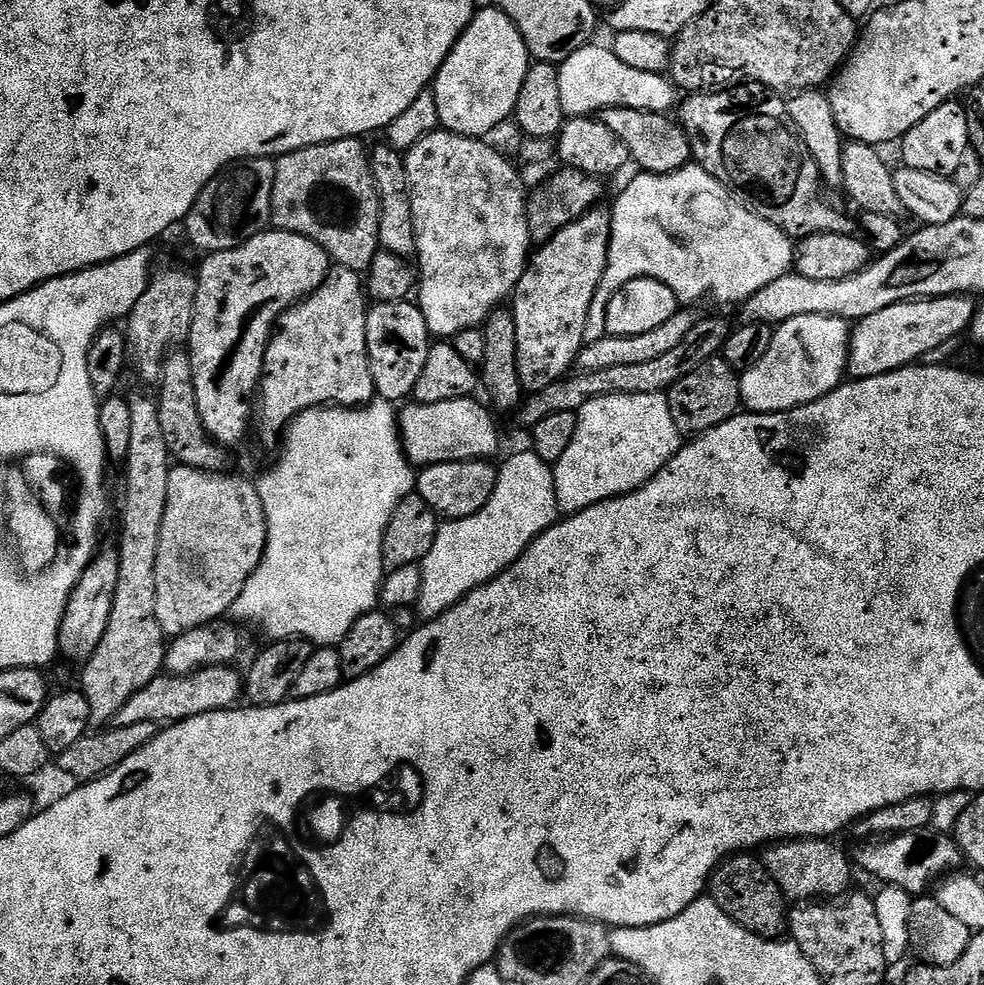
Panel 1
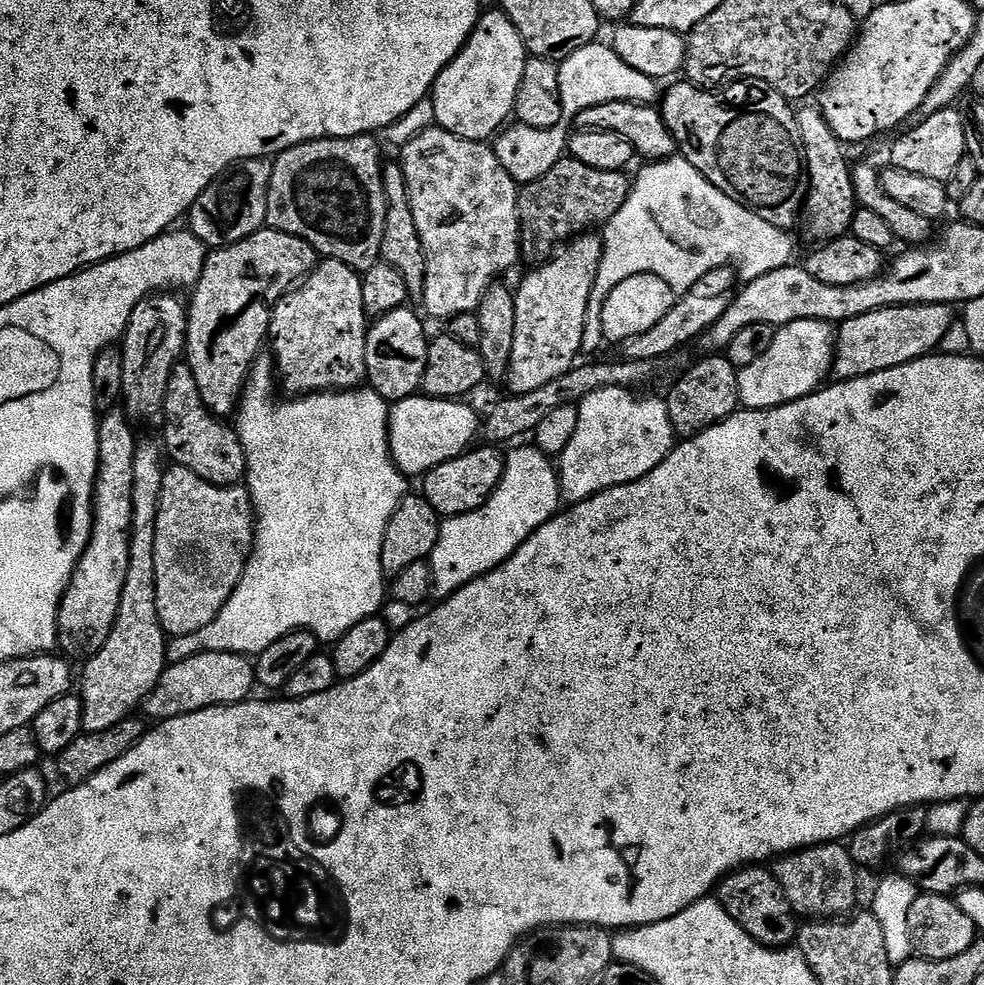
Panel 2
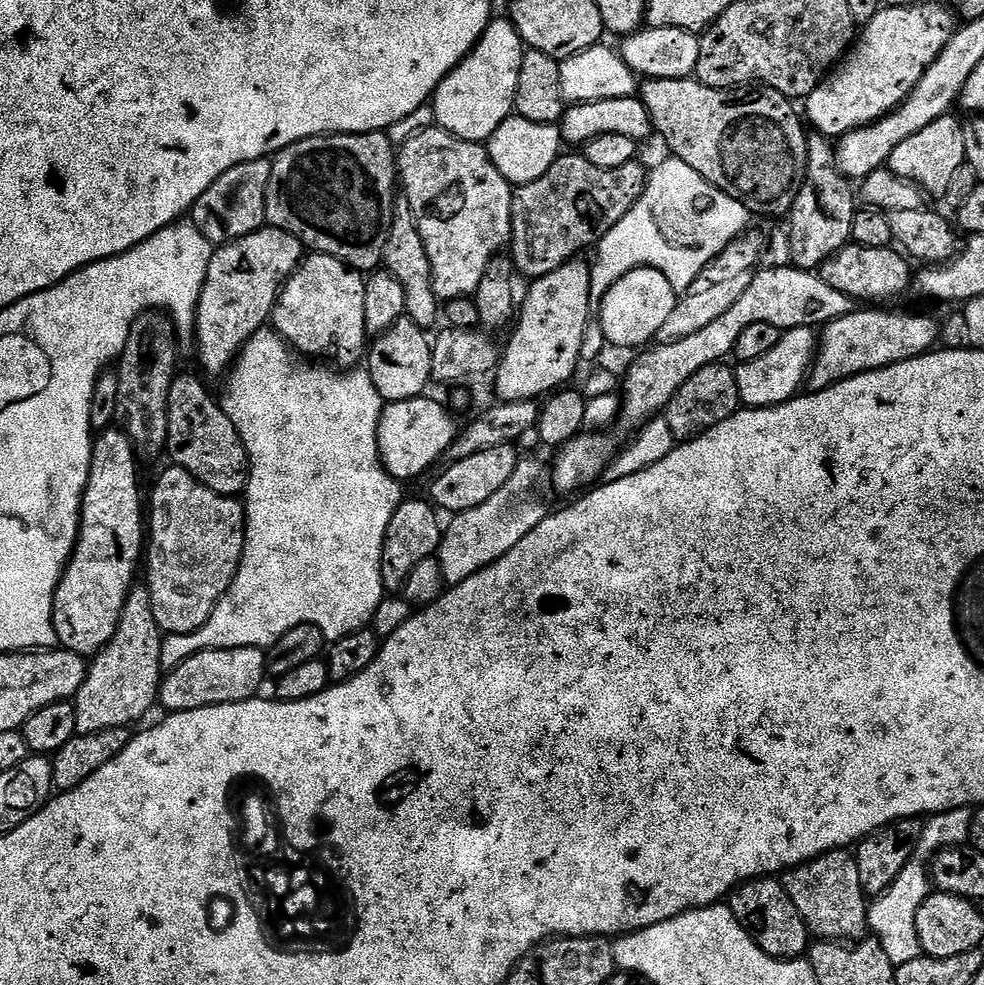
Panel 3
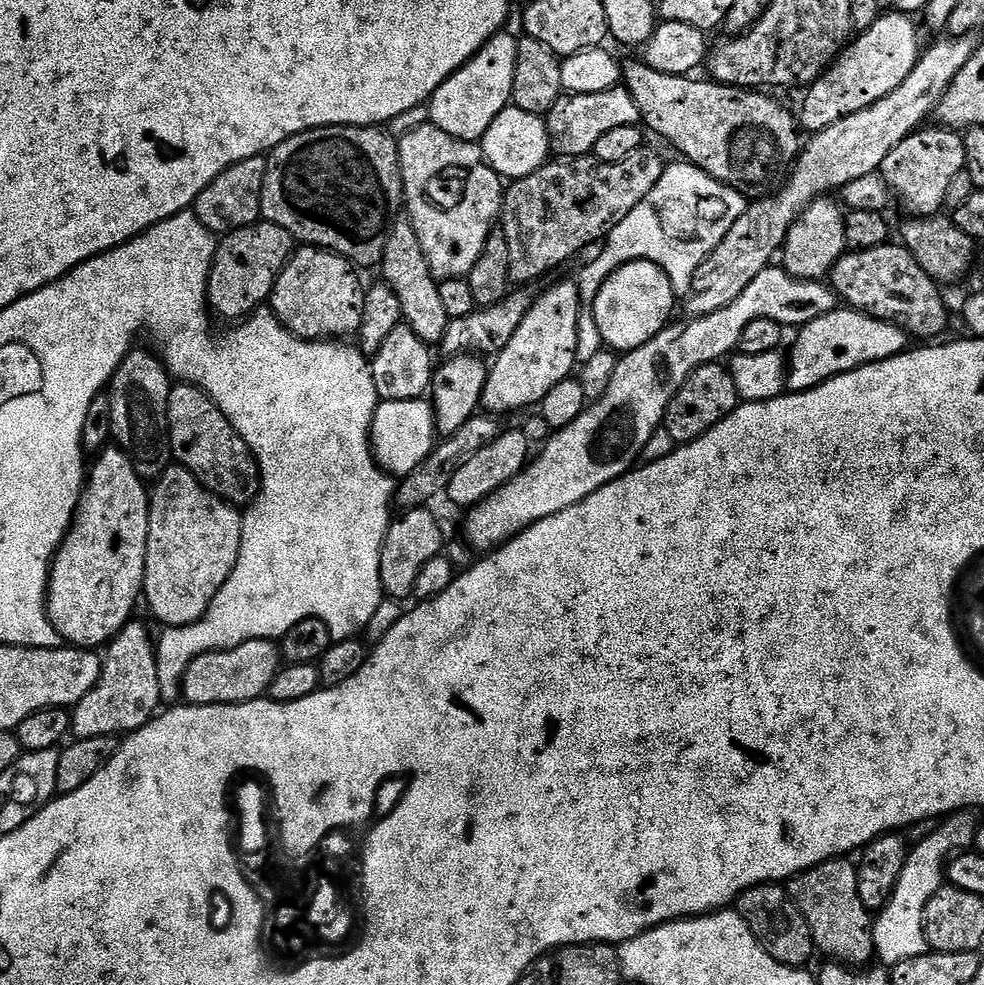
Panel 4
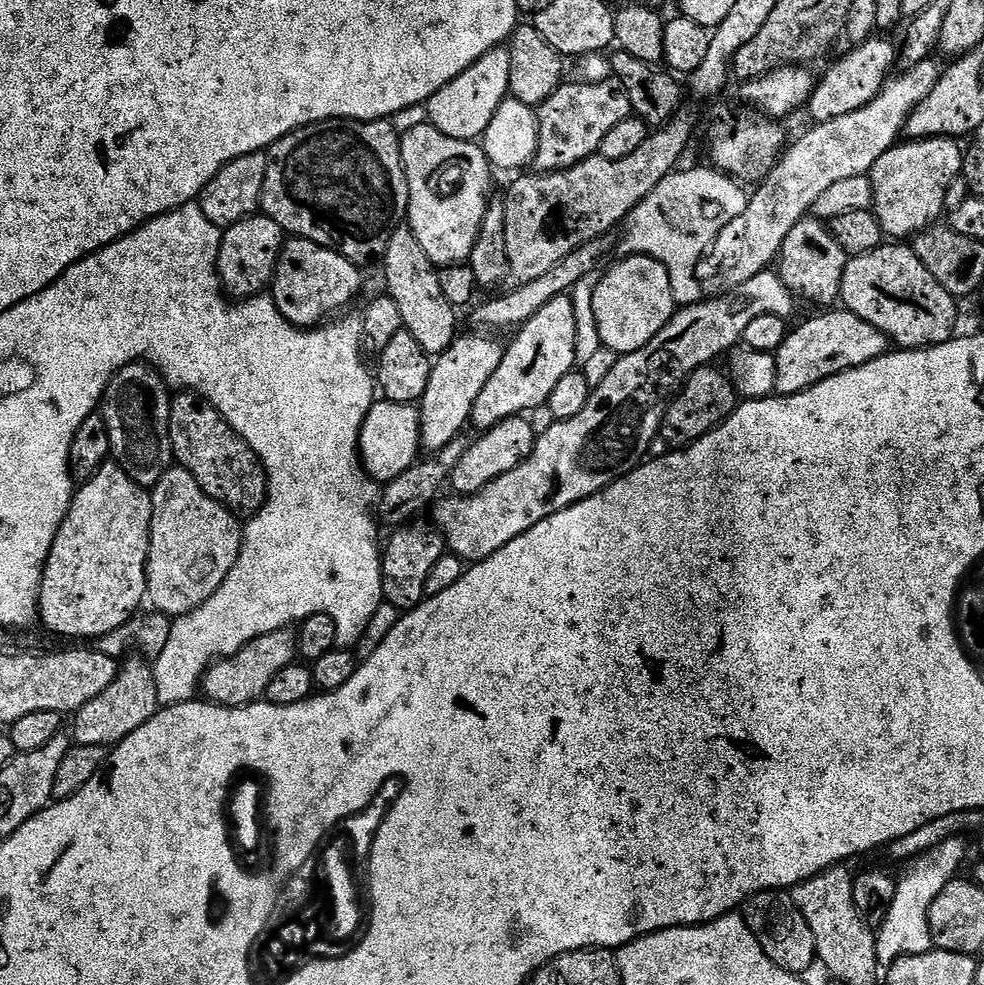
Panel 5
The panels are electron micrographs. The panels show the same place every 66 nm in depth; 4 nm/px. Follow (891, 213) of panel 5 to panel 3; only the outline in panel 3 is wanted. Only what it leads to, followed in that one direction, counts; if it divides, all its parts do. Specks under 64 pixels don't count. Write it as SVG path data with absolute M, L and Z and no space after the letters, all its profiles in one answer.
M949 114L938 118L930 122L926 130L918 130L918 134L906 138L902 146L894 146L894 154L890 154L886 167L894 174L898 174L898 178L916 184L921 192L929 197L942 198L950 186L952 175L957 172L958 166L965 163L966 146L962 146L964 125L954 117L955 115Z

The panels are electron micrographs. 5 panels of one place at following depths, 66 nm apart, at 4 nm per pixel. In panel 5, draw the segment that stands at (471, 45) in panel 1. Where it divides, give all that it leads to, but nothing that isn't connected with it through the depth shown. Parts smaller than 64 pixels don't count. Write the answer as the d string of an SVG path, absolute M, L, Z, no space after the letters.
M507 47L492 48L482 58L478 58L478 62L471 64L462 74L458 74L458 78L454 78L446 86L442 86L442 90L438 90L427 100L428 123L433 124L438 130L442 130L442 134L446 134L450 138L479 141L490 125L490 120L497 113L499 106L510 96L509 86L510 54Z

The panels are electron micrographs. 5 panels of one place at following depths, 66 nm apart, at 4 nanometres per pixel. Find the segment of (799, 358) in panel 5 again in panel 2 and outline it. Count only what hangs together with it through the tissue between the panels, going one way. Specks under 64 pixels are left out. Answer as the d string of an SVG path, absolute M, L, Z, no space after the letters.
M903 304L897 308L874 310L870 314L843 321L834 332L836 353L832 356L831 375L837 381L853 380L935 353L939 349L936 347L947 338L948 331L952 328L952 312L954 308L950 304Z

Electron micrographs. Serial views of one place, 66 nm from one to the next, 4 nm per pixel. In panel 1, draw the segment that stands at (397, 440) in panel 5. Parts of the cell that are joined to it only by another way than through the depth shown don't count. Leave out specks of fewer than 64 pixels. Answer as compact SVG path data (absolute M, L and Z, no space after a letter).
M463 396L450 402L412 402L404 406L409 408L401 407L398 412L400 440L404 443L404 452L413 465L427 466L455 460L492 458L500 448L500 432L492 421L493 413L481 404L472 396Z

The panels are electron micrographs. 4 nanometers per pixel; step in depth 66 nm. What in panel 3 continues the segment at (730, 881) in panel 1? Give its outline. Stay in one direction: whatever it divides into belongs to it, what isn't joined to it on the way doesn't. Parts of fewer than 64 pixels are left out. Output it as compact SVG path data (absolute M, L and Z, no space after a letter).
M757 876L755 880L747 880L740 887L732 889L726 897L729 910L738 918L738 922L754 938L754 942L766 954L779 960L799 960L807 953L810 947L810 933L802 914L798 914L798 906L790 902L790 894L786 894L783 883L770 876Z

